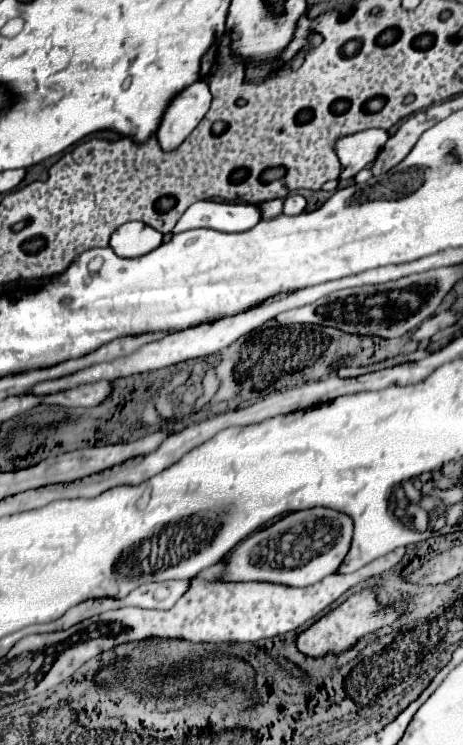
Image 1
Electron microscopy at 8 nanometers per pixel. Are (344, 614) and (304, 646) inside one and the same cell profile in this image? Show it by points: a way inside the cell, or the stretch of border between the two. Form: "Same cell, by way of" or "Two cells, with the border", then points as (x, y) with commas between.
Same cell, by way of (310, 642)

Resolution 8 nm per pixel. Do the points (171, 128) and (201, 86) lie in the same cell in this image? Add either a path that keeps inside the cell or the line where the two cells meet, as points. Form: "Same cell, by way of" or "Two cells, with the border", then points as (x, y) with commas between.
Same cell, by way of (198, 104)

